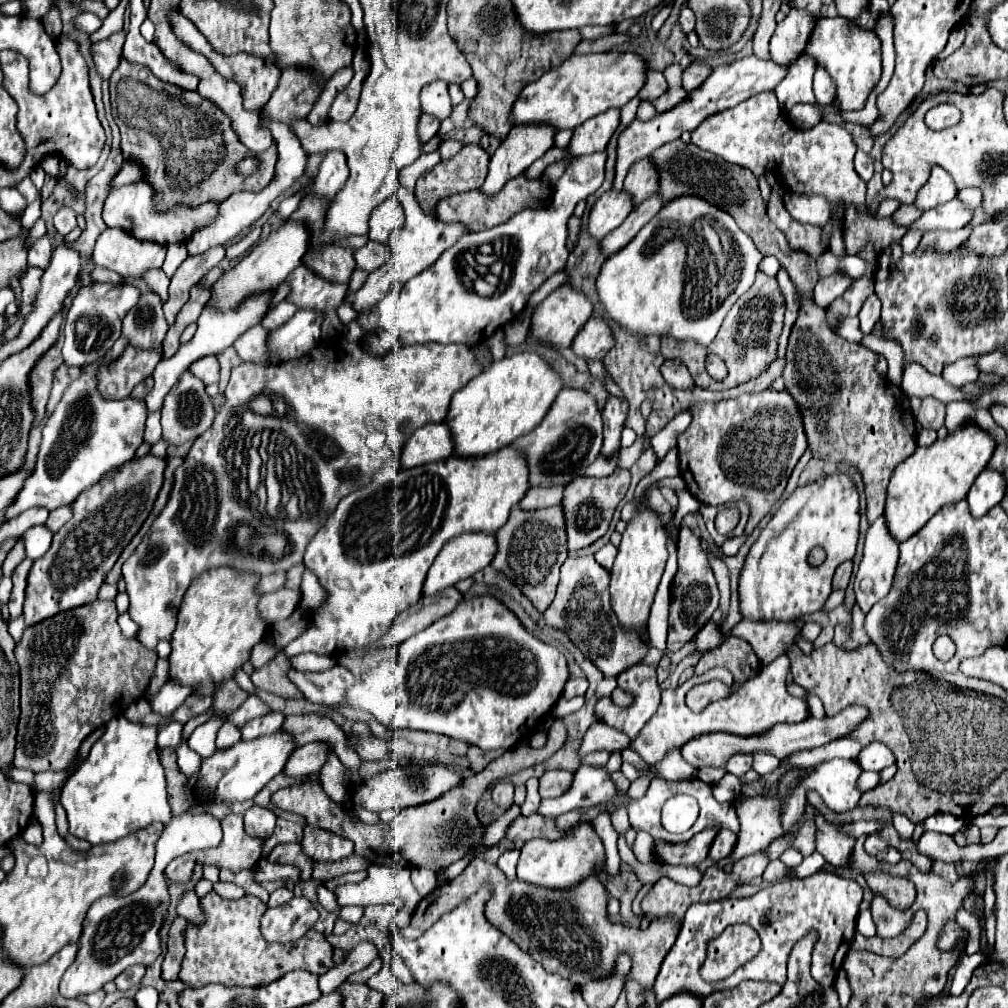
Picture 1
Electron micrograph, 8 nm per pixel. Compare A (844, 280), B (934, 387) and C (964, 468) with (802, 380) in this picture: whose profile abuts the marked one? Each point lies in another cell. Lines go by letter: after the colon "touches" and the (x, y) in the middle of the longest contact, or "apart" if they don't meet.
A: touches (813, 295)
B: touches (903, 391)
C: touches (891, 476)

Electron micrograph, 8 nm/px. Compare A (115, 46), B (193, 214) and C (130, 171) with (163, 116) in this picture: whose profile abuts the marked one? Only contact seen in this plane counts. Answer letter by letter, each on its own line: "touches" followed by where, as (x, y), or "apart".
A: touches (115, 68)
B: touches (177, 202)
C: touches (140, 162)

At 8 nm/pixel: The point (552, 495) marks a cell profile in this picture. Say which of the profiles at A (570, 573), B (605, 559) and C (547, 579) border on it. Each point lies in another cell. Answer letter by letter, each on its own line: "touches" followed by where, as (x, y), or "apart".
A: apart
B: apart
C: touches (538, 509)

